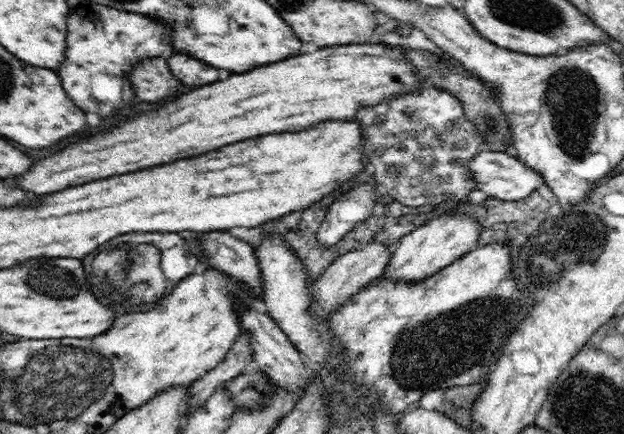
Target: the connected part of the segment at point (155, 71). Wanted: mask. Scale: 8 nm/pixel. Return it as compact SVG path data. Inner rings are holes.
M152 57L134 65L128 78L136 99L154 103L178 93L180 81L172 77L166 61L164 57Z

